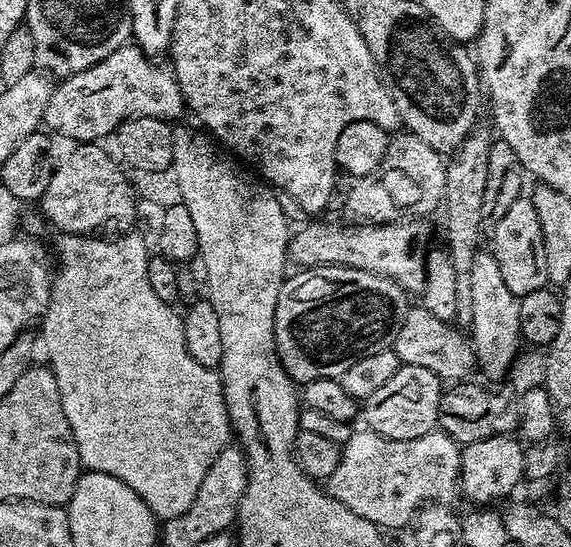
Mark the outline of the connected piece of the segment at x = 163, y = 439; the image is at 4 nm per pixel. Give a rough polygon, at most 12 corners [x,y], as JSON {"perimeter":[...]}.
{"perimeter":[[138,232],[63,234],[40,319],[86,470],[159,520],[231,445]]}

